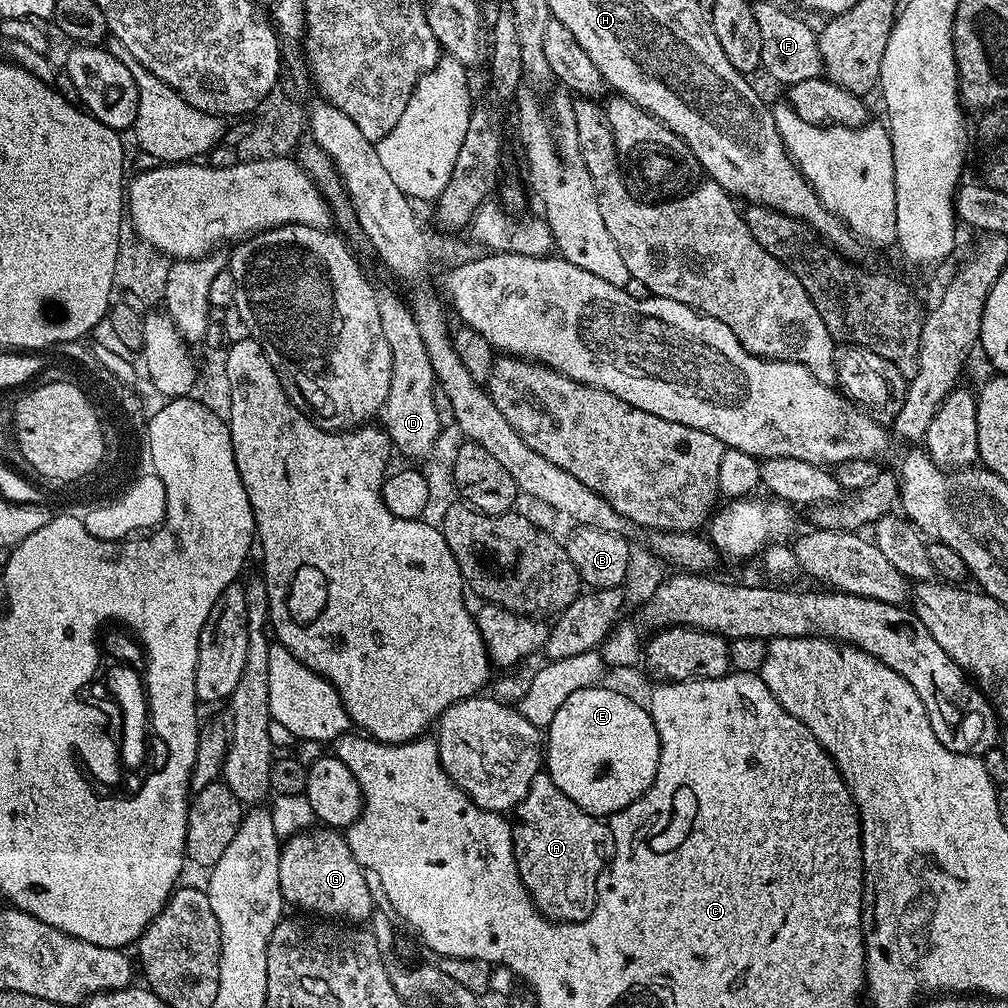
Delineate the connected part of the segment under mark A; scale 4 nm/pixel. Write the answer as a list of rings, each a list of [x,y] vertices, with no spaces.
[[[541,770],[530,782],[526,798],[514,810],[512,849],[524,888],[539,912],[553,922],[579,922],[596,905],[596,883],[604,871],[616,840],[601,817],[586,814]]]

